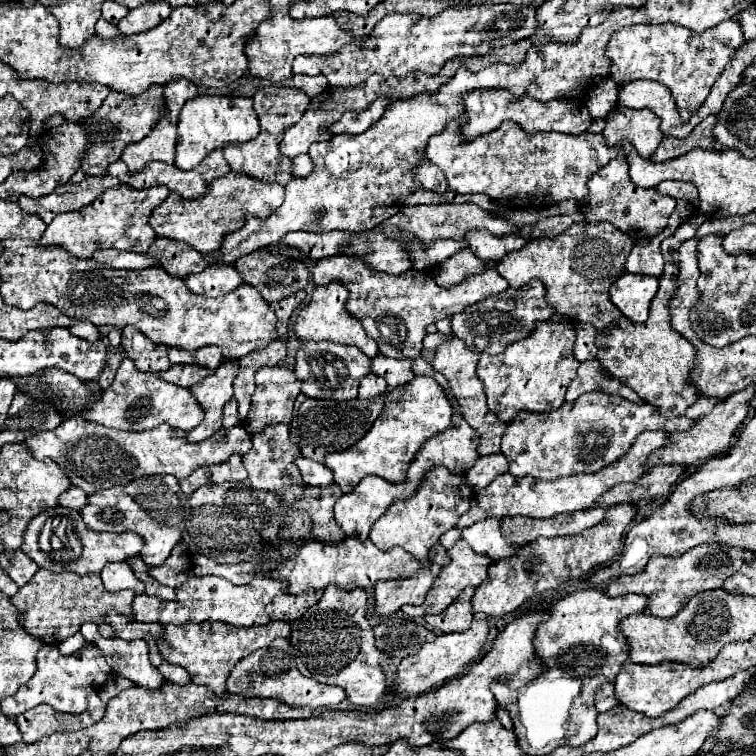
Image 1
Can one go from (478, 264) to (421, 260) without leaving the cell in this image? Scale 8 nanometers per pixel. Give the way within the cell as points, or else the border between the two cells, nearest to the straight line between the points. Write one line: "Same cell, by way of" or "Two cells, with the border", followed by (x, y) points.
Two cells, with the border (434, 270), (439, 264), (442, 264), (458, 251), (469, 248)

